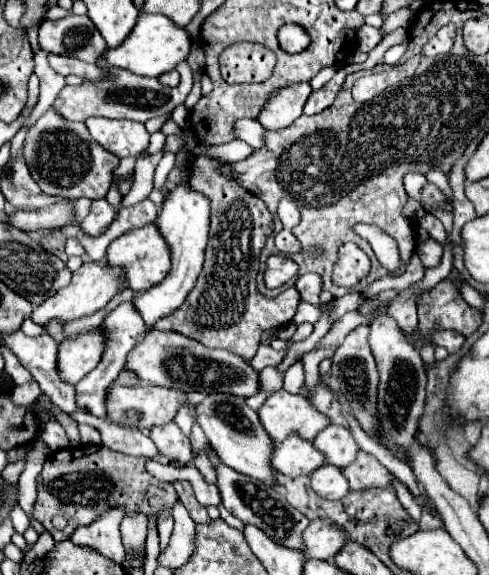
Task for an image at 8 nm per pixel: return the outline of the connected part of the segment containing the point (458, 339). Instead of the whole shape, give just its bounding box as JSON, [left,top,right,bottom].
[433,331,465,353]

